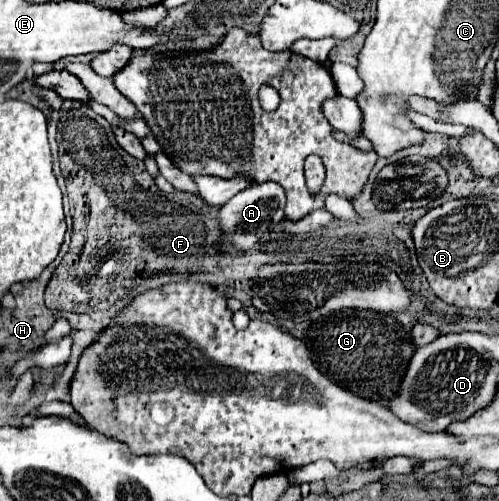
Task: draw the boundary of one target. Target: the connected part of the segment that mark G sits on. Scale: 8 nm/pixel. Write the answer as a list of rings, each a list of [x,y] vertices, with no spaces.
[[[340,310],[318,320],[306,332],[306,346],[322,374],[326,374],[330,380],[334,380],[346,390],[362,398],[382,400],[382,404],[388,404],[390,398],[396,394],[402,382],[402,376],[406,372],[406,366],[416,352],[416,346],[410,342],[410,334],[394,318],[380,316],[380,312],[374,312],[374,310]]]

